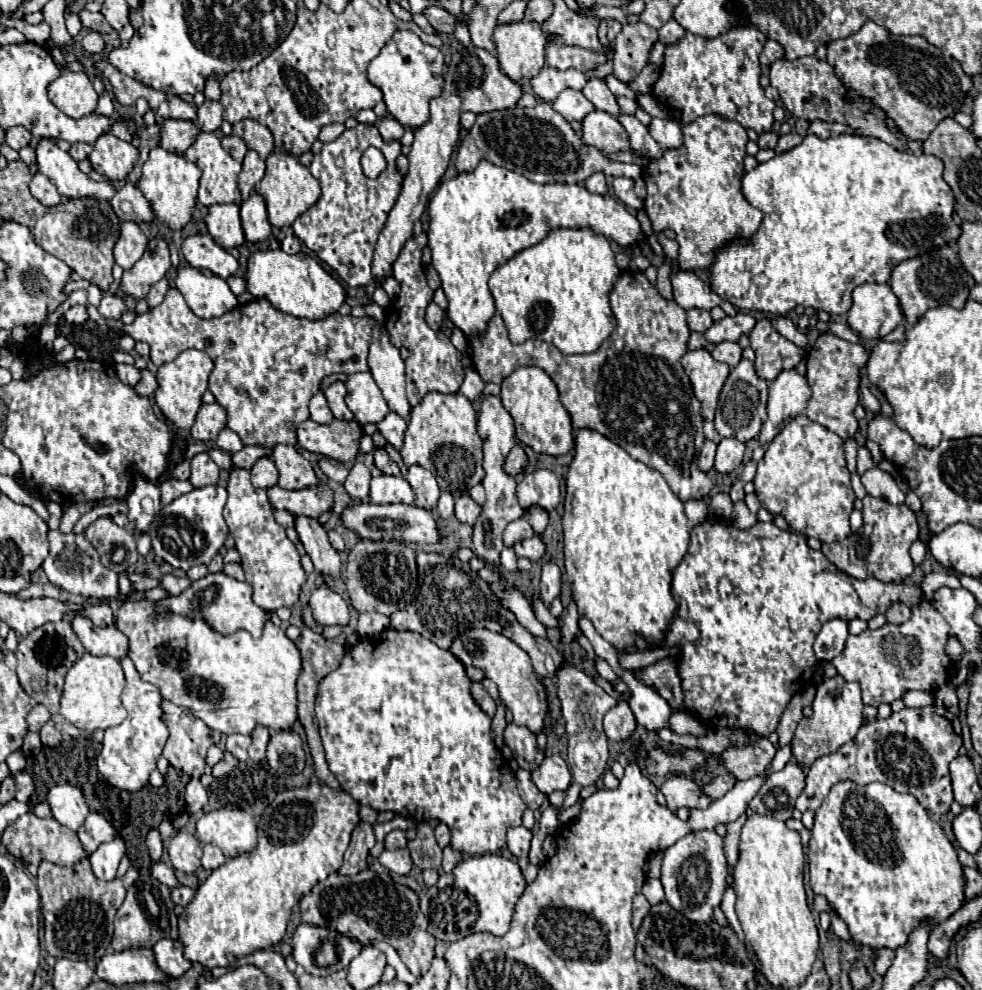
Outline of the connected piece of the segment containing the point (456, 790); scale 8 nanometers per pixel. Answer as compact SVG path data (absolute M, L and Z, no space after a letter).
M388 627L376 635L360 639L358 653L356 653L356 647L350 647L346 651L344 659L340 661L340 665L320 681L318 695L316 695L316 719L320 725L320 737L322 737L322 745L326 751L326 761L328 761L330 771L336 775L342 789L346 793L350 793L360 805L368 805L374 811L394 811L394 813L404 815L414 821L442 821L452 831L450 847L460 853L466 853L466 855L500 853L502 849L506 849L506 831L510 827L522 825L522 815L526 811L526 805L516 791L516 777L512 775L514 771L506 763L504 755L494 747L494 739L492 739L492 731L490 731L492 719L474 701L474 697L470 693L470 685L472 685L472 681L466 675L464 665L450 651L436 647L432 641L428 641L420 633L398 631L398 629Z

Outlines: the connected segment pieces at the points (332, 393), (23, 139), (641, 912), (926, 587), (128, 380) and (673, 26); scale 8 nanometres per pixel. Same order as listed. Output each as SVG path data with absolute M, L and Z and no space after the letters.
M336 381L332 383L326 391L324 391L326 399L328 399L328 405L330 405L330 411L334 413L336 419L344 419L344 421L352 421L354 415L352 411L348 411L346 403L344 403L344 395L346 395L346 387L342 381Z
M8 127L6 129L6 143L12 147L12 149L20 149L20 147L26 147L28 143L30 143L30 139L32 139L32 135L30 135L30 131L26 129L26 127Z
M642 893L636 895L636 899L634 899L634 913L632 913L632 927L634 927L634 931L640 927L644 915L646 915L648 911L650 911L650 903L646 901L646 897L644 897Z
M928 573L922 577L922 581L918 583L918 589L922 591L924 597L930 597L938 587L960 587L960 581L956 575L950 573Z
M116 365L116 371L118 371L118 377L122 383L134 387L140 379L140 371L134 367L134 365Z
M670 19L670 21L666 21L660 29L658 29L658 35L660 35L660 43L664 43L664 45L668 45L668 43L674 43L676 39L680 39L680 35L684 35L686 31L674 21L674 19Z

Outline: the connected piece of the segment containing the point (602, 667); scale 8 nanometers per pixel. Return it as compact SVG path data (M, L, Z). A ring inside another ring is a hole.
M594 657L594 663L596 663L596 671L598 671L598 675L600 675L602 679L606 679L612 687L616 687L616 679L618 679L618 675L614 673L614 669L612 669L602 657Z

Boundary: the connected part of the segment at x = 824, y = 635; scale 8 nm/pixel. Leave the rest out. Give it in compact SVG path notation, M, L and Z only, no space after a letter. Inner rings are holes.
M844 619L826 621L814 643L814 653L818 661L832 661L836 655L840 655L844 651L848 635L848 623Z

